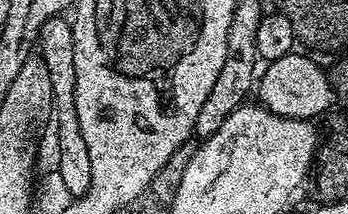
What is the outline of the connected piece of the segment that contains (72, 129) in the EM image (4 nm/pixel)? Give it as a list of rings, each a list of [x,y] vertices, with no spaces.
[[[64,17],[50,18],[43,26],[38,41],[39,55],[44,60],[51,80],[52,105],[57,132],[57,164],[55,171],[61,174],[63,183],[73,198],[84,195],[92,183],[89,150],[81,135],[80,120],[77,119],[76,73],[73,63],[73,34],[71,22]]]

